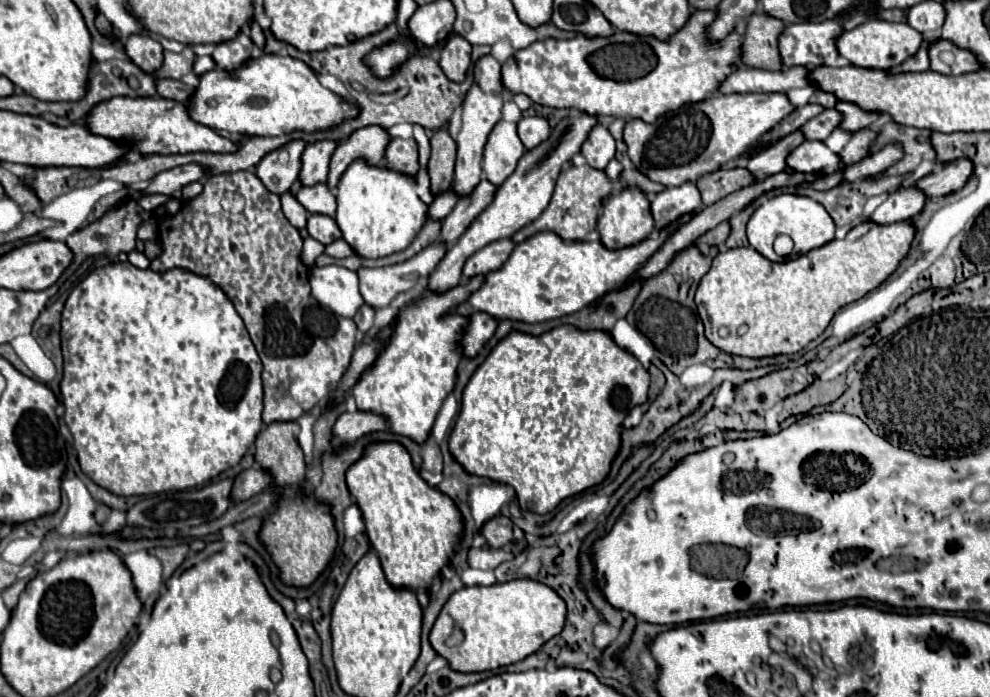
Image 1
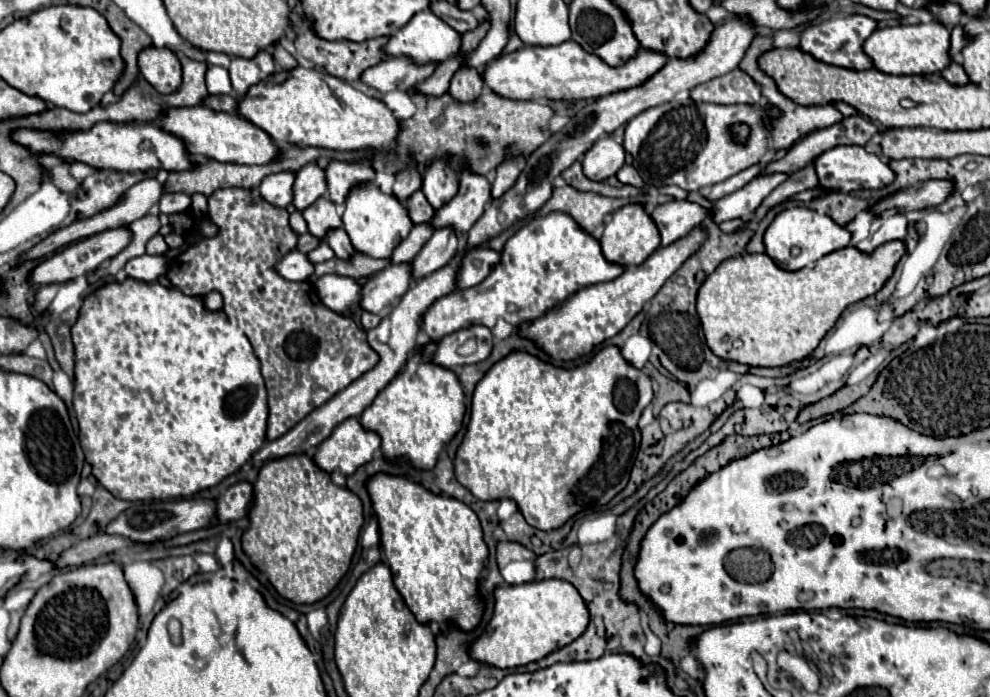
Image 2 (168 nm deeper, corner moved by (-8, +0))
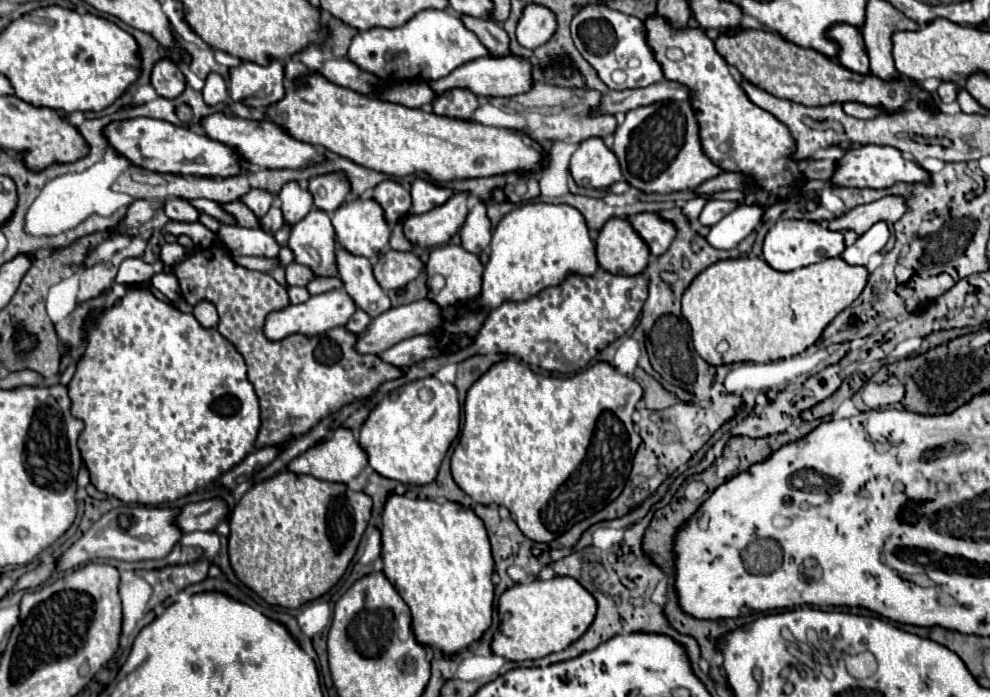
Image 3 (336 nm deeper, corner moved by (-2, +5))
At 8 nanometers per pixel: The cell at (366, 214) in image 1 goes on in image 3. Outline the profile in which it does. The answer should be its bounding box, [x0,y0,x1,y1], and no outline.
[332,199,390,259]

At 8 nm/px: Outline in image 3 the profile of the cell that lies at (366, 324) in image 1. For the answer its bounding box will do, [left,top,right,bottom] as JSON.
[348,309,372,333]

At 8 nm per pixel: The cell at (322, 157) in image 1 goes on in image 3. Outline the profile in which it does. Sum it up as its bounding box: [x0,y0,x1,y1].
[280,181,312,225]

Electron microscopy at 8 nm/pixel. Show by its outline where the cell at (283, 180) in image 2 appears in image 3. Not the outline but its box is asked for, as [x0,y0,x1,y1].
[244,189,276,217]

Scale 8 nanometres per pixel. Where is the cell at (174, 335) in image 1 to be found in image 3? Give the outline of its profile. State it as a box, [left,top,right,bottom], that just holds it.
[68,287,260,505]

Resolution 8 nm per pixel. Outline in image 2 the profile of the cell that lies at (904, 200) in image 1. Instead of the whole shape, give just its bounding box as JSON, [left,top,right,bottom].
[856,212,908,254]

